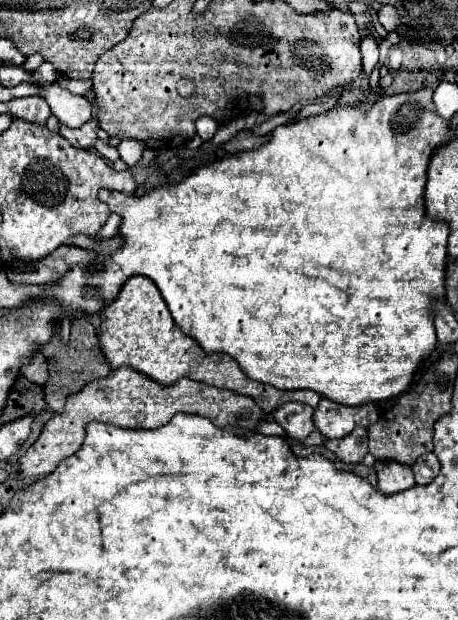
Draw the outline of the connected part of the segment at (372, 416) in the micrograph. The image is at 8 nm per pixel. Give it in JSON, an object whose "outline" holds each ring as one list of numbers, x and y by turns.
{"outline":[[321,398,319,406,315,408,315,426,321,430,325,438,343,438,347,436,353,428,363,426,367,428,369,424,377,422,379,412,375,404,361,404,355,408,335,404,327,398]]}

